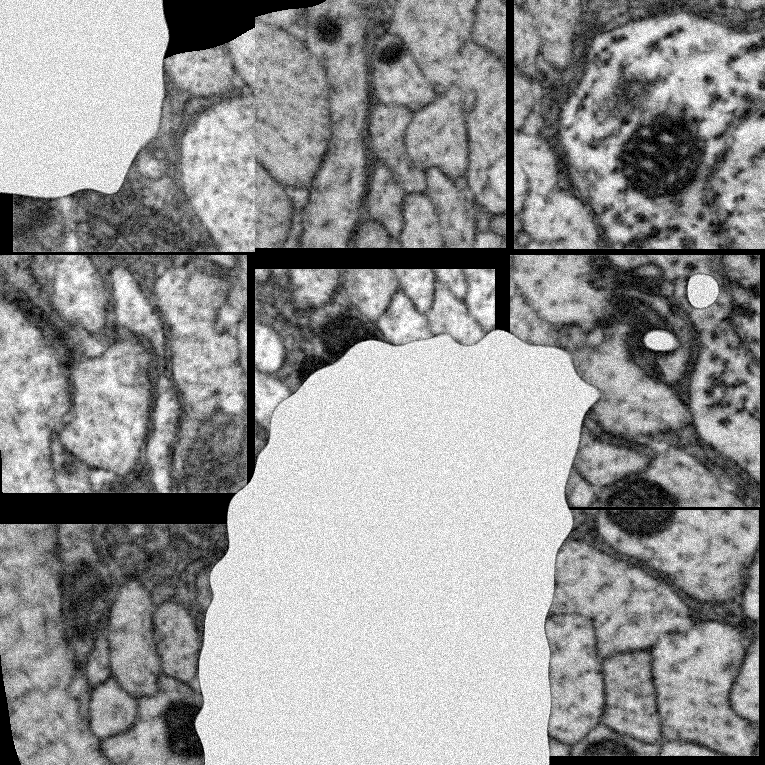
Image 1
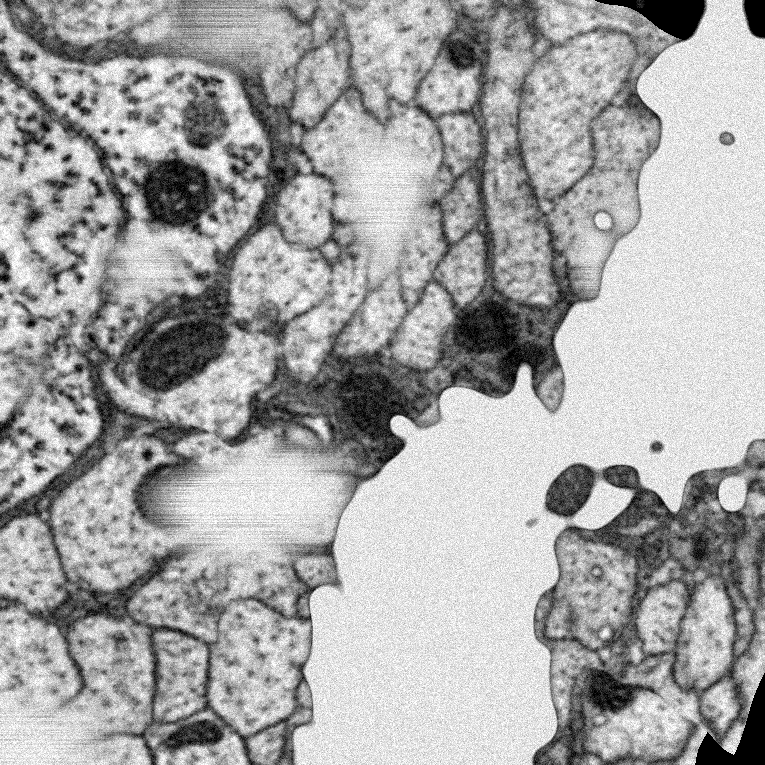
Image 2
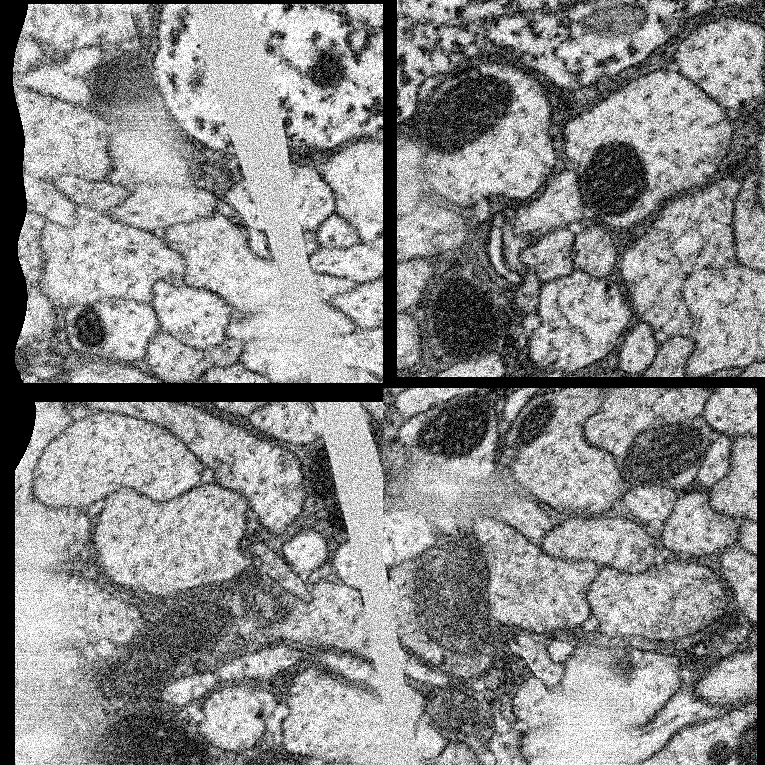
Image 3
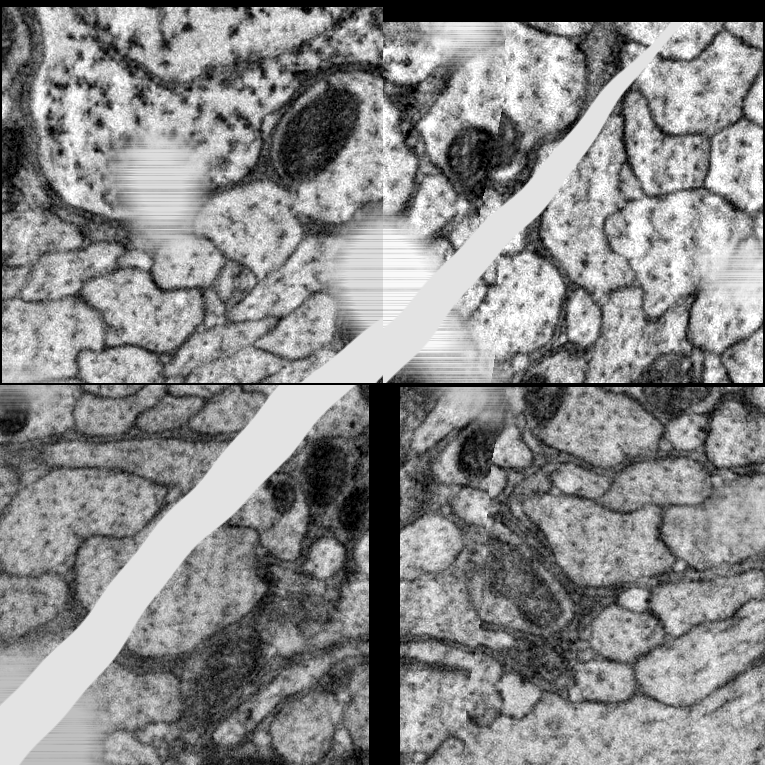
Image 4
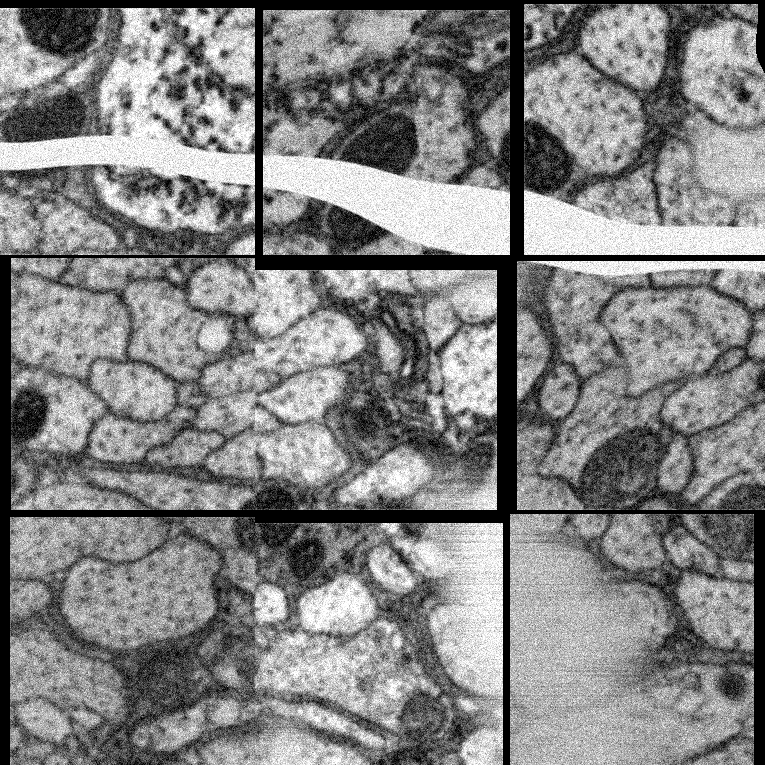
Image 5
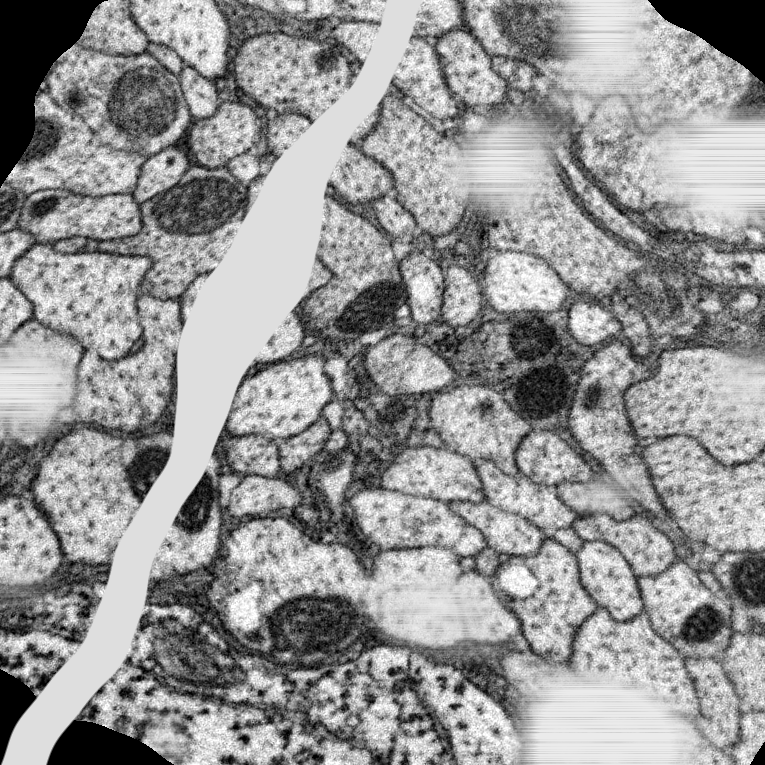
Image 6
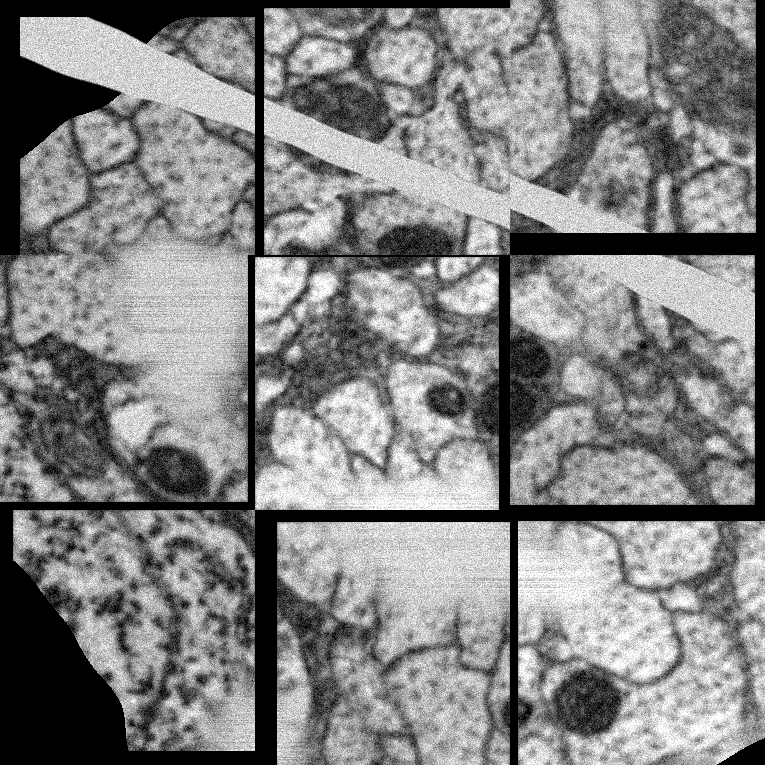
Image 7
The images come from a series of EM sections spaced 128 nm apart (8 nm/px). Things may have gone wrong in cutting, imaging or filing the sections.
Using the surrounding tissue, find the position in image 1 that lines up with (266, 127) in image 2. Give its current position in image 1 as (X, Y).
(569, 101)

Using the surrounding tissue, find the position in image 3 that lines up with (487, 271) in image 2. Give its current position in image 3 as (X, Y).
(271, 441)

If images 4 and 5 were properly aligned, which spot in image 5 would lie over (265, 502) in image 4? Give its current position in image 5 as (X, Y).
(224, 521)

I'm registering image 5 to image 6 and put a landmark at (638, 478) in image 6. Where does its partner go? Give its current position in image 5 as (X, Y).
(171, 494)

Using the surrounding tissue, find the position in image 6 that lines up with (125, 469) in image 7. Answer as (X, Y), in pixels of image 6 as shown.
(263, 656)

